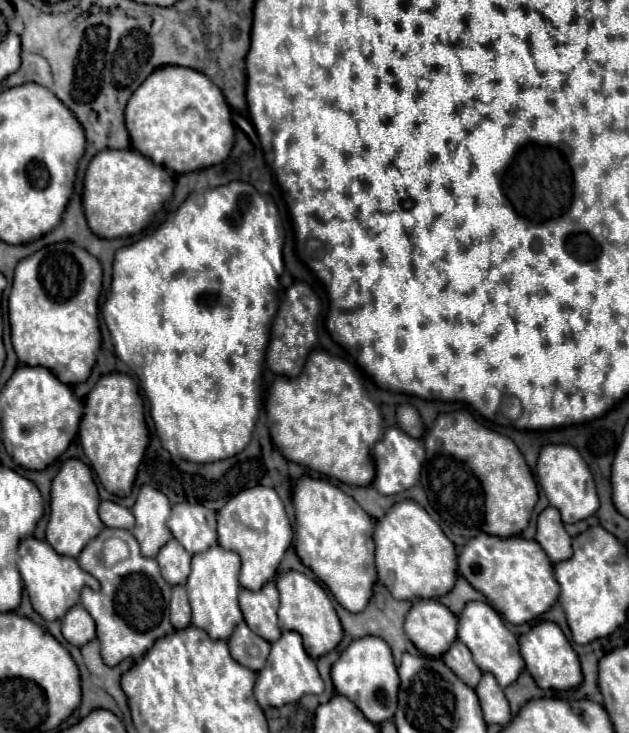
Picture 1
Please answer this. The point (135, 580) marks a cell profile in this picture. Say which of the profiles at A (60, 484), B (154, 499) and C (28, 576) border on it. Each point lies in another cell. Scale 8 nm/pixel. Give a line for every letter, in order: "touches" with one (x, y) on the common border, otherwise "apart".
A: touches (89, 540)
B: touches (139, 546)
C: touches (90, 574)

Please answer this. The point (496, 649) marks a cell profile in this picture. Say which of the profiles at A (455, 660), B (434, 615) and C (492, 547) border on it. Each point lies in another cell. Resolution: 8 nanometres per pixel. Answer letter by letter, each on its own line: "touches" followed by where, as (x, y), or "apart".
A: touches (471, 655)
B: touches (457, 628)
C: touches (495, 610)

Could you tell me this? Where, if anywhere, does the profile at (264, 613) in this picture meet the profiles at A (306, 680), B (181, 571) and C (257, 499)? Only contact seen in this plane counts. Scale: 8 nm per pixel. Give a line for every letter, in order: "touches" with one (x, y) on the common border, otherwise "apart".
A: touches (278, 639)
B: apart
C: touches (257, 590)

